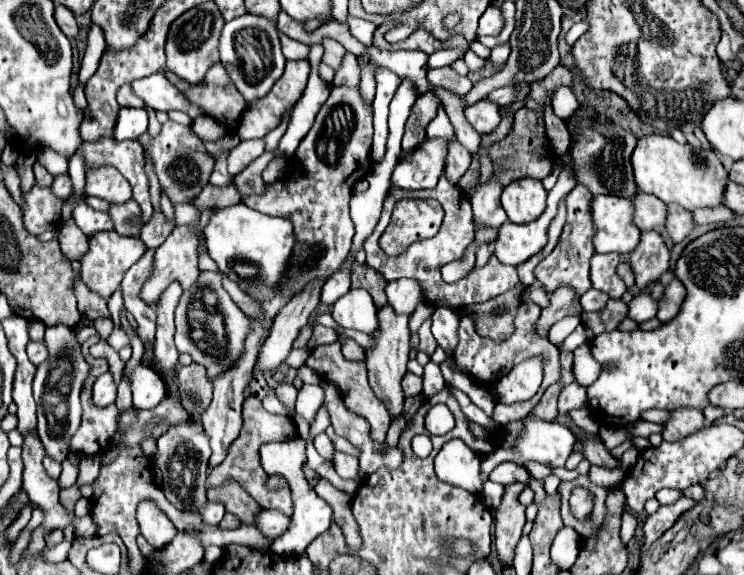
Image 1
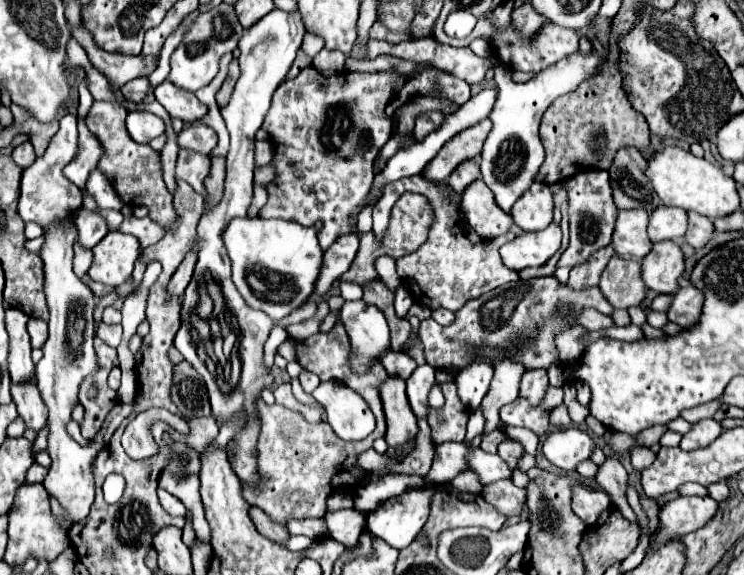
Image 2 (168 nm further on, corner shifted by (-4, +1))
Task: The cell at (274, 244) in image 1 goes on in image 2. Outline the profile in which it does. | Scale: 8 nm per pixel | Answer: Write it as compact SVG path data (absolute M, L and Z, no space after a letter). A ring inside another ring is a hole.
M236 217L224 229L222 241L232 261L232 281L236 289L252 309L264 311L272 321L290 315L314 291L322 263L322 249L314 229L282 219Z

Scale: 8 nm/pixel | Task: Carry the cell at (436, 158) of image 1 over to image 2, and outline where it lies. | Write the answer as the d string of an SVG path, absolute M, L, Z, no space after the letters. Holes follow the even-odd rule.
M482 119L476 125L468 127L466 131L460 131L426 165L426 169L422 171L424 177L432 179L432 181L444 181L450 177L450 173L456 169L458 163L462 163L464 159L472 159L472 157L480 155L482 145L486 141L486 135L490 133L490 127L492 127L490 119Z

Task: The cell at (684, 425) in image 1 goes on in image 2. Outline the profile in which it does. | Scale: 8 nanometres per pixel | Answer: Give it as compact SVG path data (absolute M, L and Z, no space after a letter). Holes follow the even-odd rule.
M702 419L702 421L694 423L692 429L690 429L686 435L682 435L680 449L692 451L692 449L698 449L698 447L706 447L706 445L710 445L720 433L722 433L722 427L720 427L718 421L714 421L714 419Z

